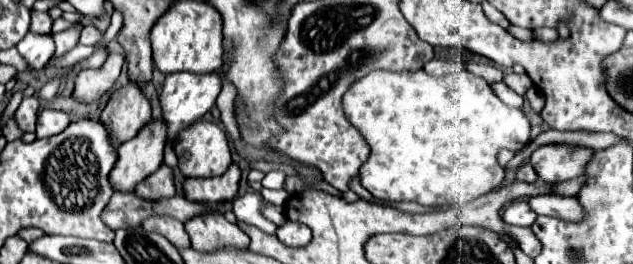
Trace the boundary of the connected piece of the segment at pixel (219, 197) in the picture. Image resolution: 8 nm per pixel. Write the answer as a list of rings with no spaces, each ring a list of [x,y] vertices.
[[[233,162],[225,174],[215,178],[187,178],[183,184],[185,198],[191,202],[223,202],[233,200],[239,190],[241,168]]]

